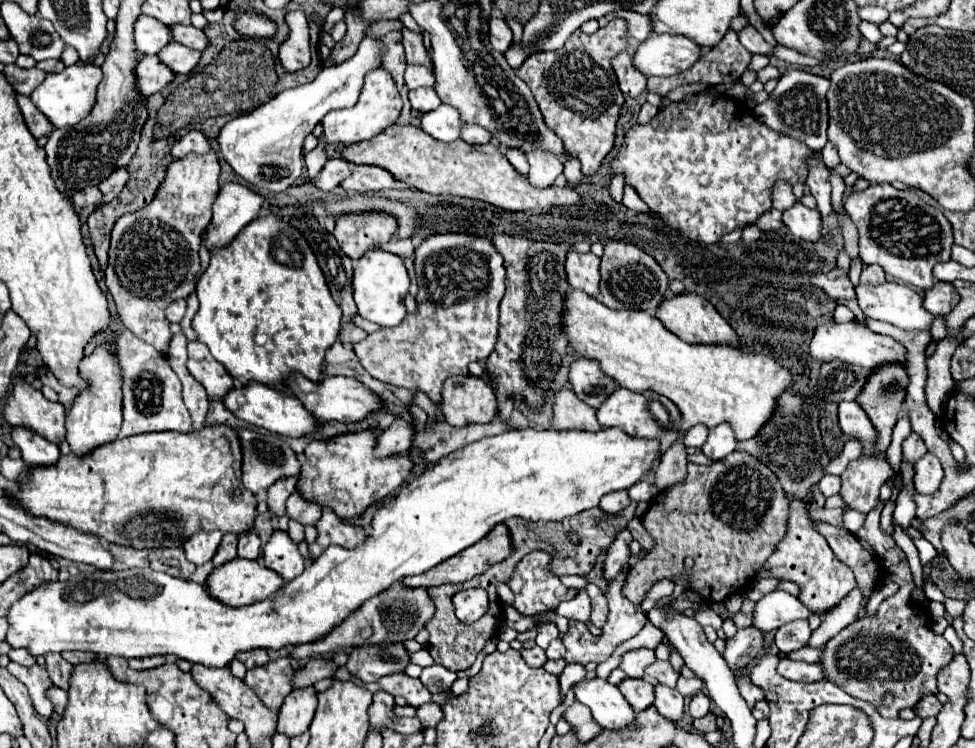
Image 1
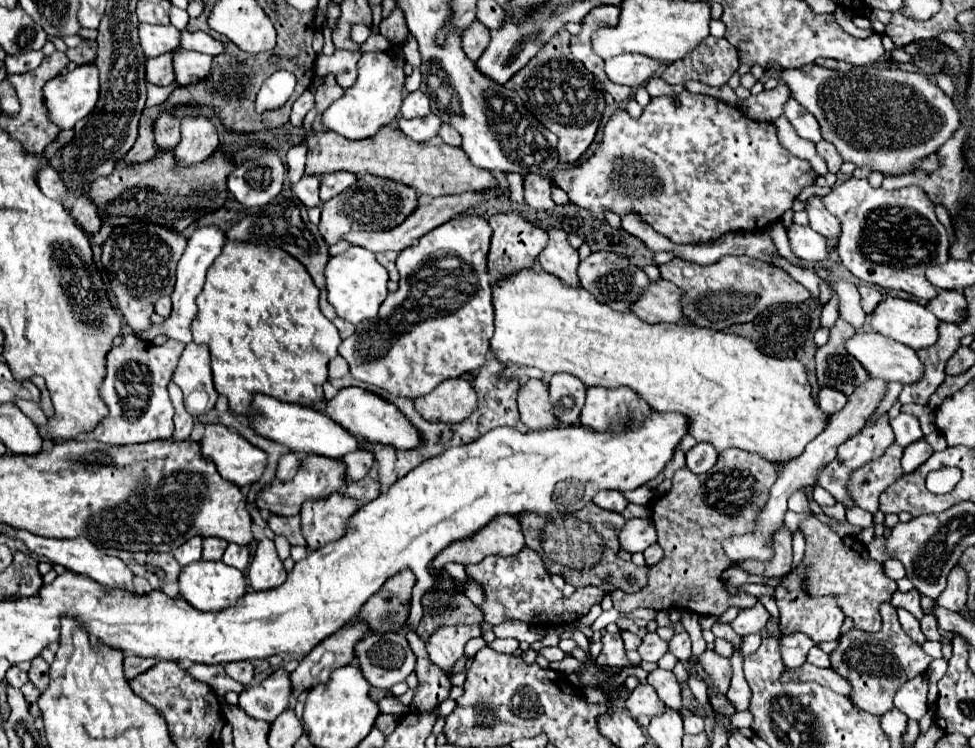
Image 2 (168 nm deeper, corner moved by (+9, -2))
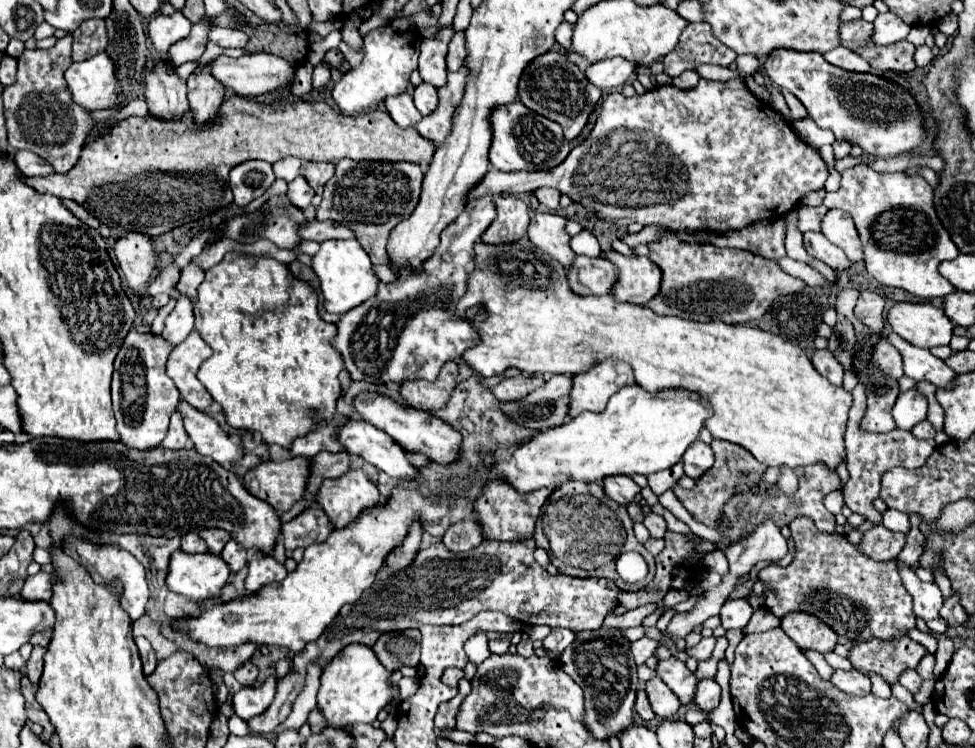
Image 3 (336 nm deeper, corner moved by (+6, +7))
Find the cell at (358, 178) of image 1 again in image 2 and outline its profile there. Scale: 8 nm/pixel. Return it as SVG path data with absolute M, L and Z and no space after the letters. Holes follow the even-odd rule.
M325 173L325 175L321 175L319 197L321 197L321 201L327 201L333 195L339 195L341 191L345 191L345 187L349 187L353 183L355 183L353 173Z

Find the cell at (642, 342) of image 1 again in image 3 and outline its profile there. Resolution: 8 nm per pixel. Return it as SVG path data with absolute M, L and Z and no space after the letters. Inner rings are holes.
M528 238L504 246L478 242L476 266L478 268L468 278L468 292L458 302L458 314L464 316L464 310L476 302L482 302L490 312L490 318L478 326L480 344L464 354L464 362L480 376L490 378L502 374L508 366L516 366L528 374L580 374L606 358L614 358L628 362L634 370L636 382L652 394L670 388L696 392L714 410L714 414L704 422L712 438L744 446L766 466L796 468L824 462L834 470L838 462L846 460L844 428L852 396L844 388L832 386L822 378L800 346L744 324L702 324L678 316L660 316L648 306L618 302L612 294L604 298L574 294L568 288L566 270L558 262L552 262L552 258L544 258Z

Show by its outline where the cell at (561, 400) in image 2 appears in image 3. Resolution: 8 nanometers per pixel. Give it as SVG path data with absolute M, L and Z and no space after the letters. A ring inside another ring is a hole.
M556 374L540 390L528 394L522 402L506 402L504 412L532 430L544 430L546 426L562 424L568 416L572 376Z

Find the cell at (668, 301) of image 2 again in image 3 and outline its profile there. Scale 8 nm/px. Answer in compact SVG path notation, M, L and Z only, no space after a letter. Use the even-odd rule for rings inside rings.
M602 252L602 256L616 262L620 270L620 282L616 282L616 290L612 292L618 302L648 304L660 292L662 270L650 258L622 256L618 252Z

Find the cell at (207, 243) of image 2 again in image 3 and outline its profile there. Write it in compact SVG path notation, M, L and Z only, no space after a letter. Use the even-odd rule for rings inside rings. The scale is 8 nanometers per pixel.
M180 294L174 310L166 318L166 328L162 336L172 342L180 344L192 330L194 330L194 310L192 310L192 300L186 294Z

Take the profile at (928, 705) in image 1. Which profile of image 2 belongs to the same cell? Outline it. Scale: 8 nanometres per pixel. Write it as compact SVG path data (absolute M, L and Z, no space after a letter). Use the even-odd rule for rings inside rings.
M917 675L917 679L903 683L893 701L909 719L919 721L927 711L927 675Z

